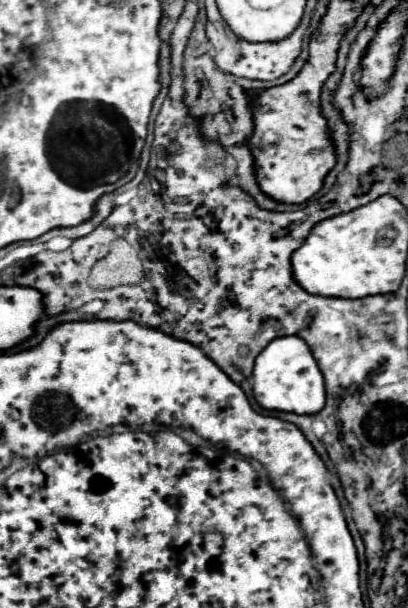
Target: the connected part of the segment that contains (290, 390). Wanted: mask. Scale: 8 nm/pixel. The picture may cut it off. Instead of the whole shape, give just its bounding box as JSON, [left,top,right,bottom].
[252,336,326,414]

